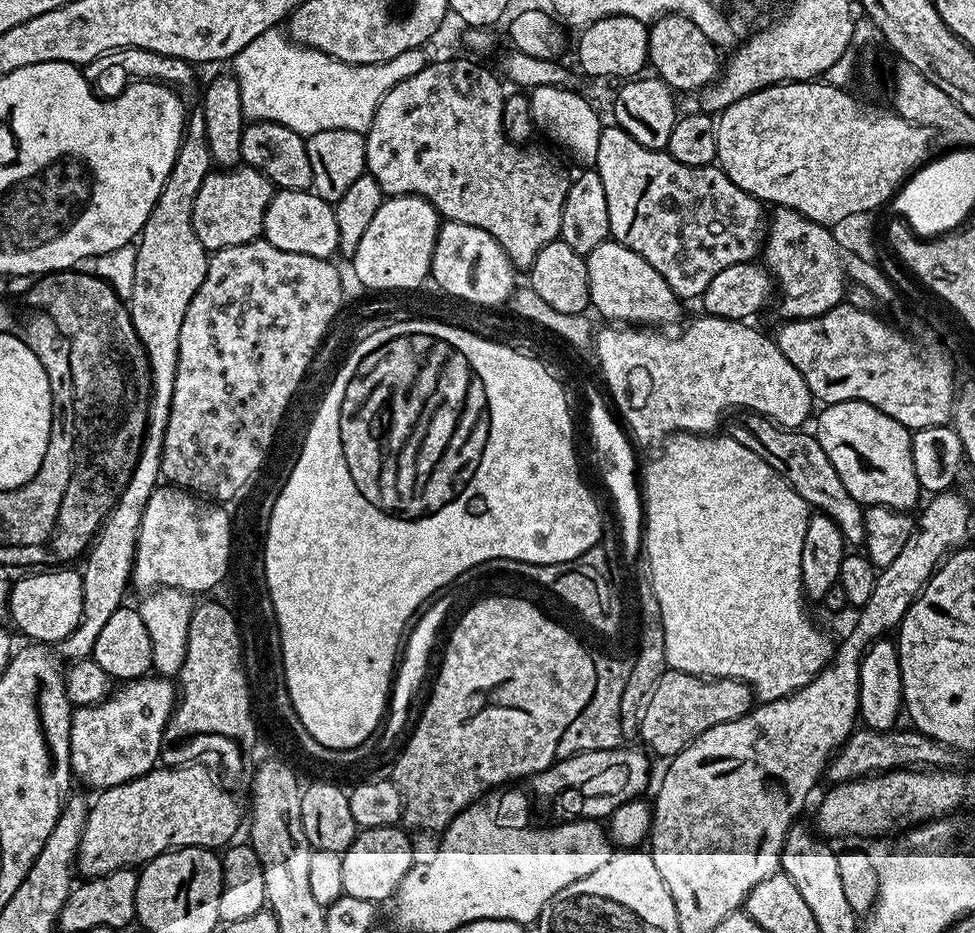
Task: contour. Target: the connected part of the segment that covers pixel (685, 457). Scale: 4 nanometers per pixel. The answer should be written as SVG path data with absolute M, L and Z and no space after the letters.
M681 432L673 435L660 450L660 457L649 462L648 469L644 472L644 482L642 481L642 552L644 556L648 555L647 579L660 607L667 667L701 678L741 680L752 689L755 699L760 702L791 696L810 683L827 664L831 664L834 655L834 640L832 644L831 638L822 629L812 625L812 620L804 609L806 597L802 586L802 538L806 538L810 515L808 503L773 468L766 466L766 462L762 462L762 458L754 454L754 450L746 450L742 442L727 434Z

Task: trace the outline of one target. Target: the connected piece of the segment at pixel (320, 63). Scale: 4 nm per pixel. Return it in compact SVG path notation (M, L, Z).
M275 27L258 34L250 46L246 46L234 57L234 75L241 91L242 110L249 121L278 122L282 126L290 126L290 130L305 138L322 130L339 128L364 134L374 122L374 114L385 94L398 86L398 82L418 74L418 70L430 63L430 56L426 53L424 48L415 48L381 64L347 64L330 54L322 54L304 44L296 44L279 27Z

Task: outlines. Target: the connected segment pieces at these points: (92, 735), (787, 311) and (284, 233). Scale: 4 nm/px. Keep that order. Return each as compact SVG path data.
M152 674L117 688L102 702L76 708L70 722L73 777L95 790L122 786L157 767L164 731L176 709L178 688L169 677Z
M776 208L774 214L776 214L776 217L774 217L773 220L771 217L770 223L766 228L766 239L762 245L762 264L763 267L767 268L769 271L775 287L778 289L778 296L780 292L781 298L784 299L784 301L782 301L780 304L781 310L784 311L783 319L785 321L809 320L815 316L826 314L831 308L836 308L839 306L844 299L844 285L846 283L846 276L844 276L844 261L846 260L842 255L842 251L840 250L839 246L836 245L835 238L832 237L831 231L829 231L825 225L814 222L813 220L808 220L802 214L798 214L789 208Z
M312 190L277 191L270 206L266 206L262 236L274 246L278 246L278 250L290 250L294 254L310 254L323 260L335 257L340 246L335 207Z

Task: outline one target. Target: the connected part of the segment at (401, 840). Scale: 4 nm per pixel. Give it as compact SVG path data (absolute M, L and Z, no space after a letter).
M403 827L365 828L357 831L354 842L342 853L342 886L344 895L373 902L391 901L402 878L414 863L409 833Z

